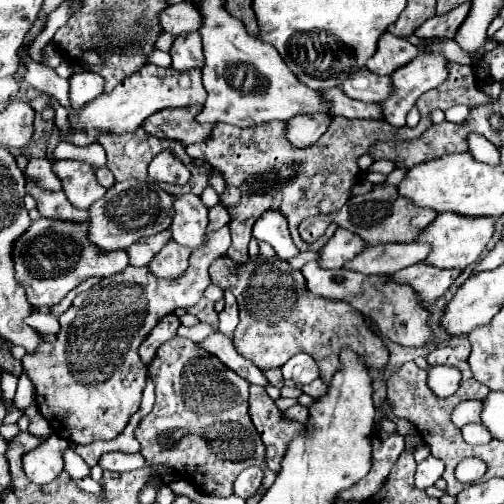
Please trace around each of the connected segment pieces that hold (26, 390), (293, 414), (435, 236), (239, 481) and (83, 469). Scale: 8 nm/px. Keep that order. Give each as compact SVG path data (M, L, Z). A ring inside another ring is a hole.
M25 373L18 378L13 403L20 411L24 411L28 406L35 403L35 389Z
M294 404L292 408L284 410L284 416L292 418L292 420L296 420L296 422L300 422L300 424L306 422L306 414L308 414L308 408L306 408L306 406L300 406L300 404Z
M442 212L426 228L426 234L422 234L422 238L418 238L418 242L432 244L432 252L426 258L426 262L430 262L432 266L466 268L482 256L482 252L486 250L486 244L494 236L494 230L496 230L496 218L490 218L490 216L476 218L476 216L464 216L464 214L458 214L458 212Z
M246 468L234 482L234 494L240 498L250 498L258 492L260 484L262 484L262 470Z
M64 450L64 462L66 462L66 466L64 466L64 470L74 478L74 480L78 480L78 478L84 478L84 476L88 476L90 474L90 468L86 466L86 462L74 452L74 450Z

